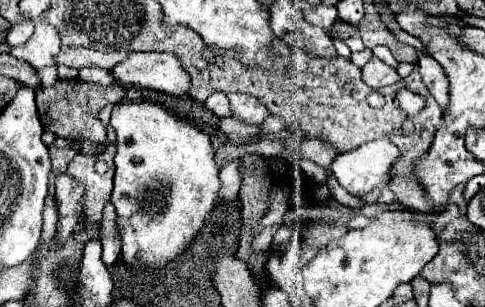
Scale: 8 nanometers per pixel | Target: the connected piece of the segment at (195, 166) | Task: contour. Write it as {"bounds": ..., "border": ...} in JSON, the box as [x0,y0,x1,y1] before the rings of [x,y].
{"bounds":[110,102,220,266],"border":[[[150,102],[116,104],[110,124],[116,132],[112,204],[116,208],[116,222],[122,234],[122,260],[132,266],[164,266],[178,258],[192,244],[194,236],[204,228],[206,218],[214,208],[220,180],[210,136],[172,116],[162,106]]]}

